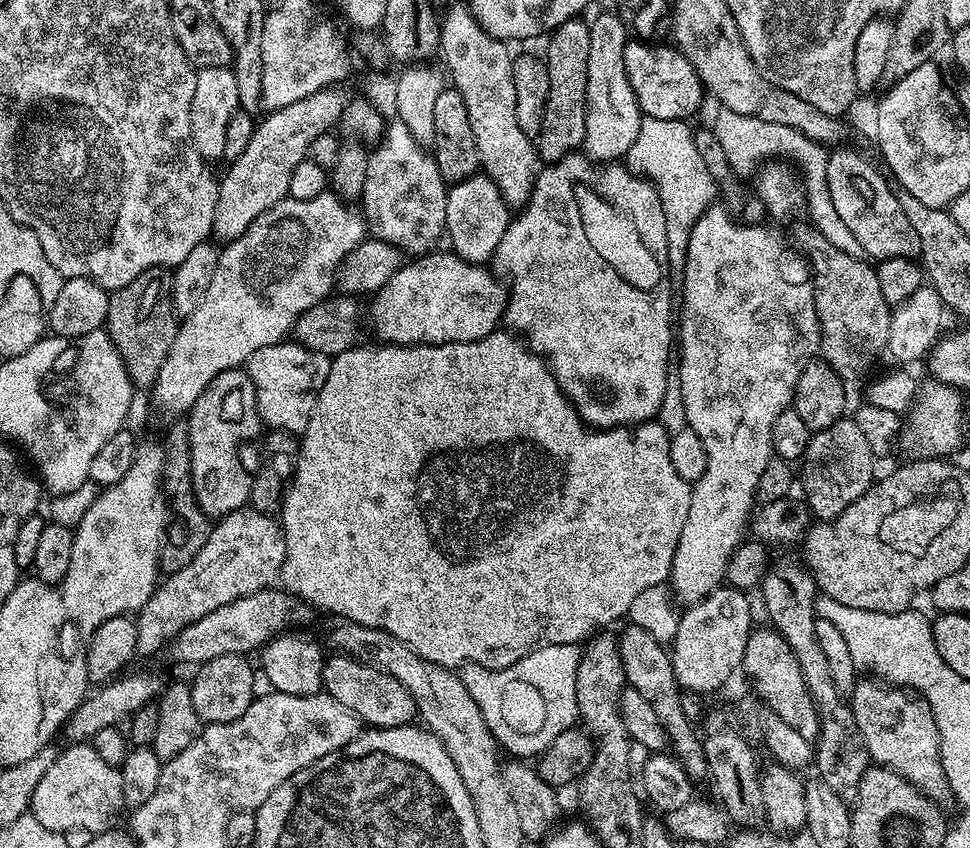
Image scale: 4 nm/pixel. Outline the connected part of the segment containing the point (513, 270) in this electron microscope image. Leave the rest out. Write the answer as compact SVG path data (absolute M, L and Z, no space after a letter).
M580 150L571 152L553 164L544 164L536 175L534 190L527 204L509 219L508 229L506 234L502 234L502 242L498 242L498 250L492 256L490 268L497 277L510 285L503 323L513 333L523 337L532 351L539 352L547 360L558 386L572 401L581 420L589 428L623 428L642 424L651 421L659 413L670 379L668 355L674 352L674 300L672 304L673 273L668 262L666 214L662 214L662 198L655 186L644 177L628 171L623 163L590 160Z

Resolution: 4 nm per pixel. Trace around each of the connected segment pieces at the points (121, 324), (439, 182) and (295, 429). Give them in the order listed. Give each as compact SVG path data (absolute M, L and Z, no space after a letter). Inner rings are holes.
M151 268L134 282L115 289L108 297L108 319L106 331L112 345L118 350L122 362L126 366L126 374L132 379L133 389L151 389L158 378L158 370L162 370L162 362L166 362L166 354L170 354L170 346L174 346L178 317L172 305L172 272L167 268Z
M393 119L385 127L382 139L371 149L366 166L362 215L366 221L367 231L375 239L392 244L400 249L401 253L412 258L433 251L439 245L436 243L445 235L448 189L449 185L445 184L436 165L435 155L425 145L418 143L414 134L410 134L410 130L402 121Z
M281 342L254 350L246 370L250 374L250 382L254 382L256 409L261 421L277 432L304 433L306 426L310 426L310 414L314 414L318 394L322 386L326 386L331 365L326 354L312 352L295 342Z

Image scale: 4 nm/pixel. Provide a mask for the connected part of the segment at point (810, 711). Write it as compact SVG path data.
M757 627L749 634L742 672L748 675L753 688L751 691L759 697L763 707L774 710L774 714L778 714L778 718L782 718L782 722L786 722L786 726L793 728L797 734L802 734L802 738L813 742L818 738L820 723L816 703L808 692L804 675L798 666L798 658L794 658L786 638L782 638L782 634L778 634L775 628Z

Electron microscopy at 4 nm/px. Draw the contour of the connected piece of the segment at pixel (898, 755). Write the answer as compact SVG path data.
M872 678L864 679L852 691L850 703L854 722L858 722L858 730L862 730L862 742L866 742L871 763L905 776L935 804L947 805L946 802L952 800L952 791L942 770L940 735L930 706L923 696L903 686L889 686Z

